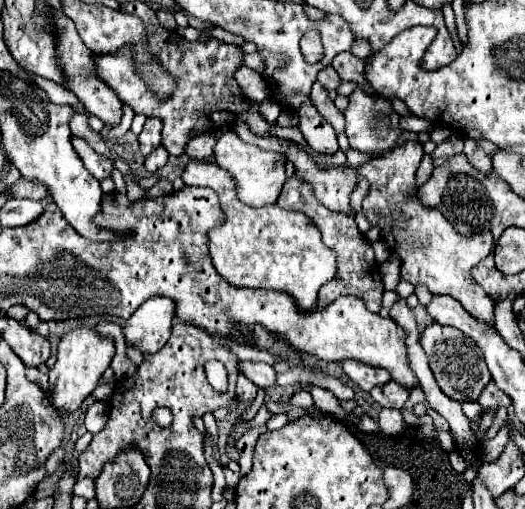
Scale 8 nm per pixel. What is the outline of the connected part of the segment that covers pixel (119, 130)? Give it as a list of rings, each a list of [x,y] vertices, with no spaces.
[[[123,104],[121,122],[110,130],[107,139],[113,142],[120,139],[130,129],[134,116],[134,111],[128,105]]]

